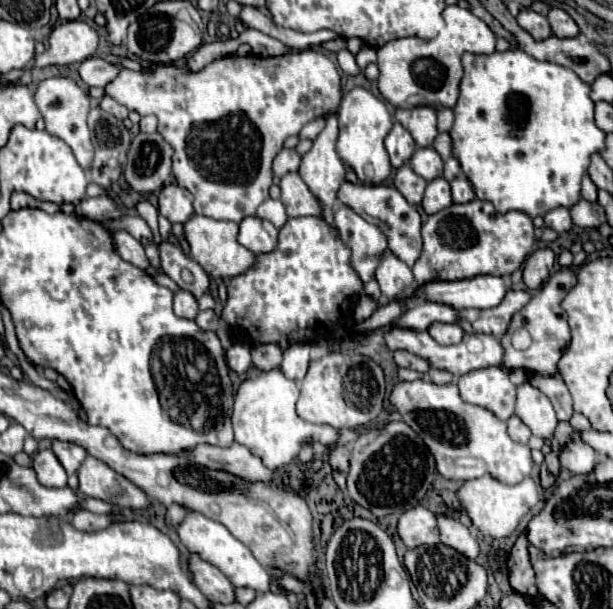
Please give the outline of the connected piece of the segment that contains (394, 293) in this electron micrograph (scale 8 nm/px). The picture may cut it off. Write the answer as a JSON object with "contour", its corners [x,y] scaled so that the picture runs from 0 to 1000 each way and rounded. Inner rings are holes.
{"contour":[[[636,409],[623,412],[620,432],[613,438],[613,461],[630,491],[643,491],[675,471],[675,452]]]}

